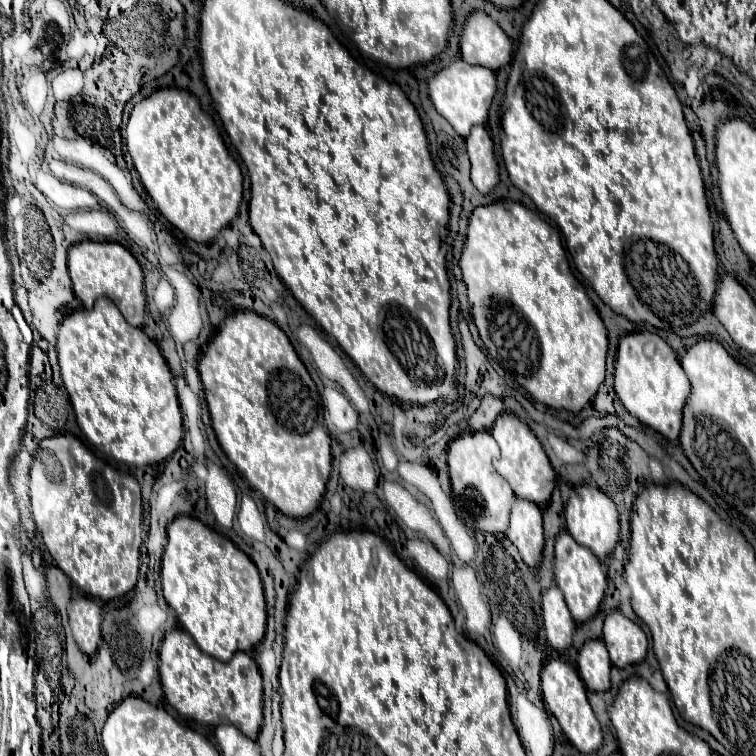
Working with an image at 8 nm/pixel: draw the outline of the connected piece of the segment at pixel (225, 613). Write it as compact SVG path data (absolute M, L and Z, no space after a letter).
M178 516L168 526L168 544L162 556L162 590L168 606L176 610L182 628L190 632L204 654L216 660L226 662L238 650L248 652L264 638L266 602L258 568L236 544L192 516Z

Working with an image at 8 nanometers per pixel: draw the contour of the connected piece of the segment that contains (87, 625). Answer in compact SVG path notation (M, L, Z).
M80 596L70 602L68 616L70 616L70 628L72 628L78 648L88 656L94 654L102 640L102 634L100 634L102 610L100 610L100 606L92 598Z

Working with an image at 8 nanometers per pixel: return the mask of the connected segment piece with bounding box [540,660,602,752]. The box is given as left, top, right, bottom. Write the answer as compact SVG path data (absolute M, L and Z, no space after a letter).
M548 660L542 666L542 698L548 710L558 718L564 734L580 752L596 752L602 746L602 730L600 724L588 704L586 688L578 672L564 660Z

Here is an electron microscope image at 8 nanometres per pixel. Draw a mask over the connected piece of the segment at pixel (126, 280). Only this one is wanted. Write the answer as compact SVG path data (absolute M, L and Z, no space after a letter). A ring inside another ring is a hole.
M92 240L74 244L68 250L68 272L72 278L72 290L86 308L92 308L100 296L106 296L116 304L116 308L132 326L142 326L146 306L142 268L138 260L122 244Z

